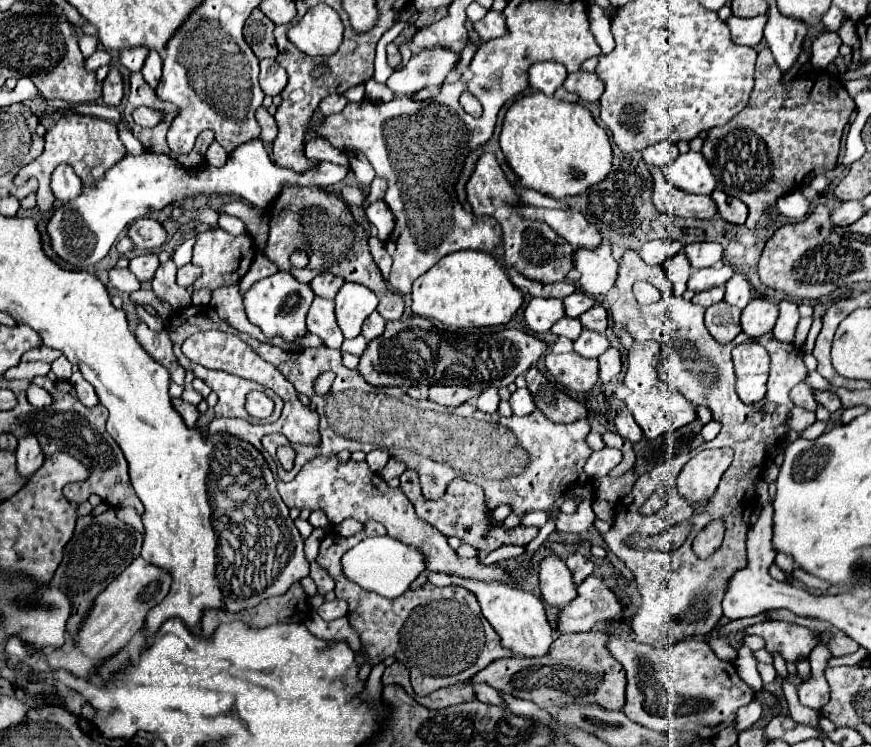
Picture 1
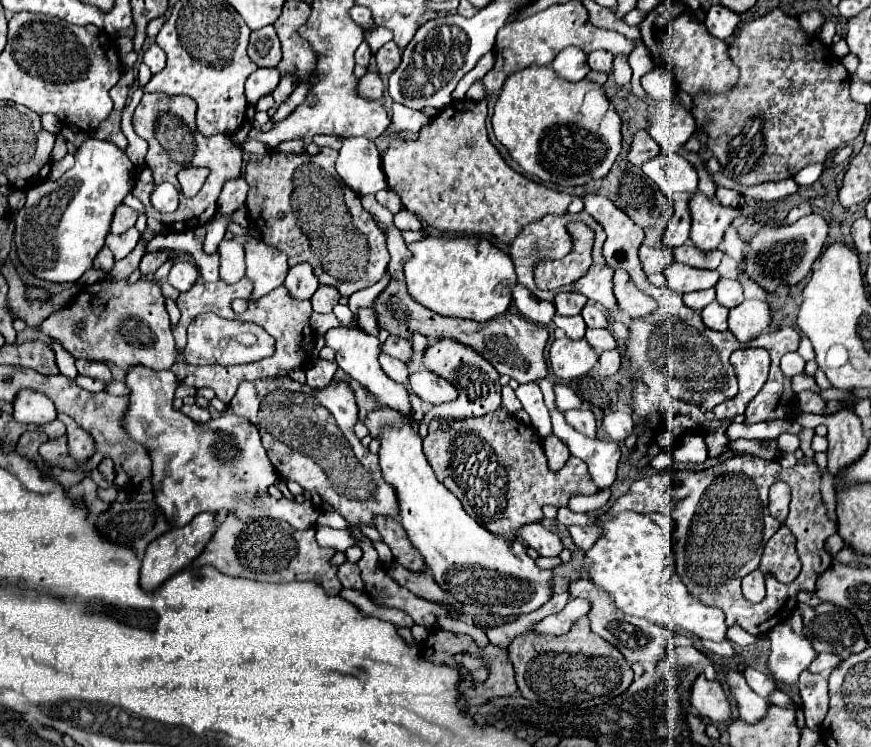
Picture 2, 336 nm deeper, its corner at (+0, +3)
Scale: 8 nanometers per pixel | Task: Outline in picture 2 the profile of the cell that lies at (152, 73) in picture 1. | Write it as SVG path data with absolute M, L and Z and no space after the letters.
M153 44L153 46L143 54L143 62L149 66L149 70L151 70L153 74L157 74L157 72L161 72L161 70L165 68L165 52L163 52L157 44Z

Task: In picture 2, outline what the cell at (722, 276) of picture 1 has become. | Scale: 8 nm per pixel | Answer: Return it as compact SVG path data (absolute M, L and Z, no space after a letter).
M671 262L669 268L665 270L665 276L667 276L669 288L677 294L713 288L719 280L717 270L701 270L701 268L683 266L679 262Z

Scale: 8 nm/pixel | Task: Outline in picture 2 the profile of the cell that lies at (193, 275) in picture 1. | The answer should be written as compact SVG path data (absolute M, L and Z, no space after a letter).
M177 260L171 270L169 270L169 284L179 290L179 292L187 292L191 290L191 286L197 282L199 278L199 268L189 262L189 260Z

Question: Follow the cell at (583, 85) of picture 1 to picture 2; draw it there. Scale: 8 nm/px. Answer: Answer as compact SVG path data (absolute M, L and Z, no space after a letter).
M591 52L587 56L587 62L589 62L589 68L595 72L609 74L613 70L613 54L609 52Z

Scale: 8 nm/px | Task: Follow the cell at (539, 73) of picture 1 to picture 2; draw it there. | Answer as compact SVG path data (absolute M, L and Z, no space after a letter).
M565 48L561 50L555 60L551 62L551 68L555 70L555 74L563 80L569 80L569 82L577 82L577 80L583 80L585 74L589 72L589 66L587 66L587 56L583 50L579 48Z

